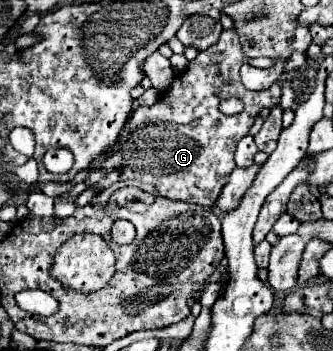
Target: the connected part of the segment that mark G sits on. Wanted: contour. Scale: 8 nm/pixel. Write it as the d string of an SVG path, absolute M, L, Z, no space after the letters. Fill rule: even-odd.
M234 28L220 34L214 52L226 54L226 60L212 64L210 52L200 52L182 74L178 72L174 76L170 88L160 94L156 104L138 106L130 114L132 120L126 120L114 146L106 154L100 154L92 160L90 174L84 180L86 188L102 192L114 182L140 180L156 186L158 194L170 200L182 200L206 208L216 202L222 186L228 180L228 174L236 168L236 144L250 132L250 126L262 108L274 108L278 104L280 84L286 72L272 88L250 92L240 82L244 54ZM232 96L244 102L244 110L240 114L226 116L218 110L218 104L220 100Z

